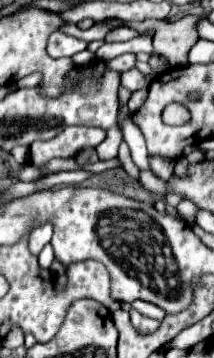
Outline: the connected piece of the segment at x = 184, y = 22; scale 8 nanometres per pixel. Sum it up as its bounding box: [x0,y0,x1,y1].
[124,16,198,68]

